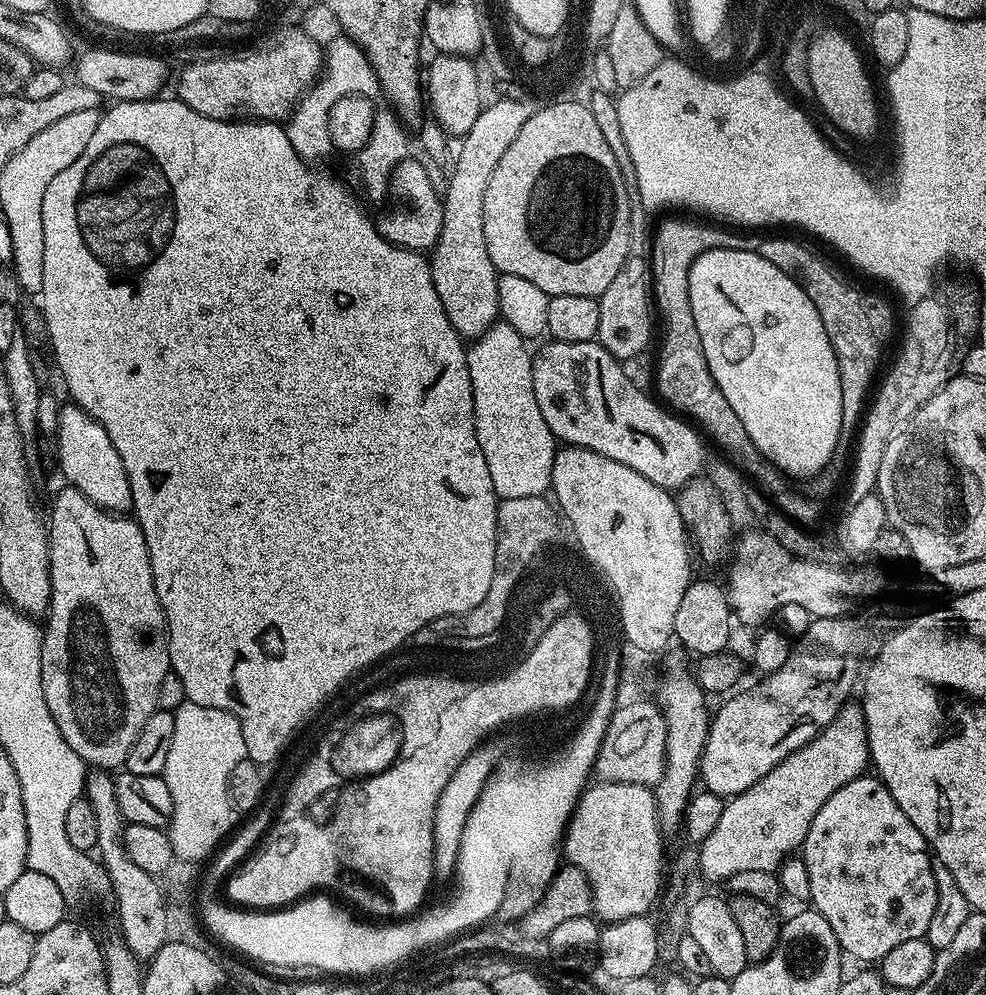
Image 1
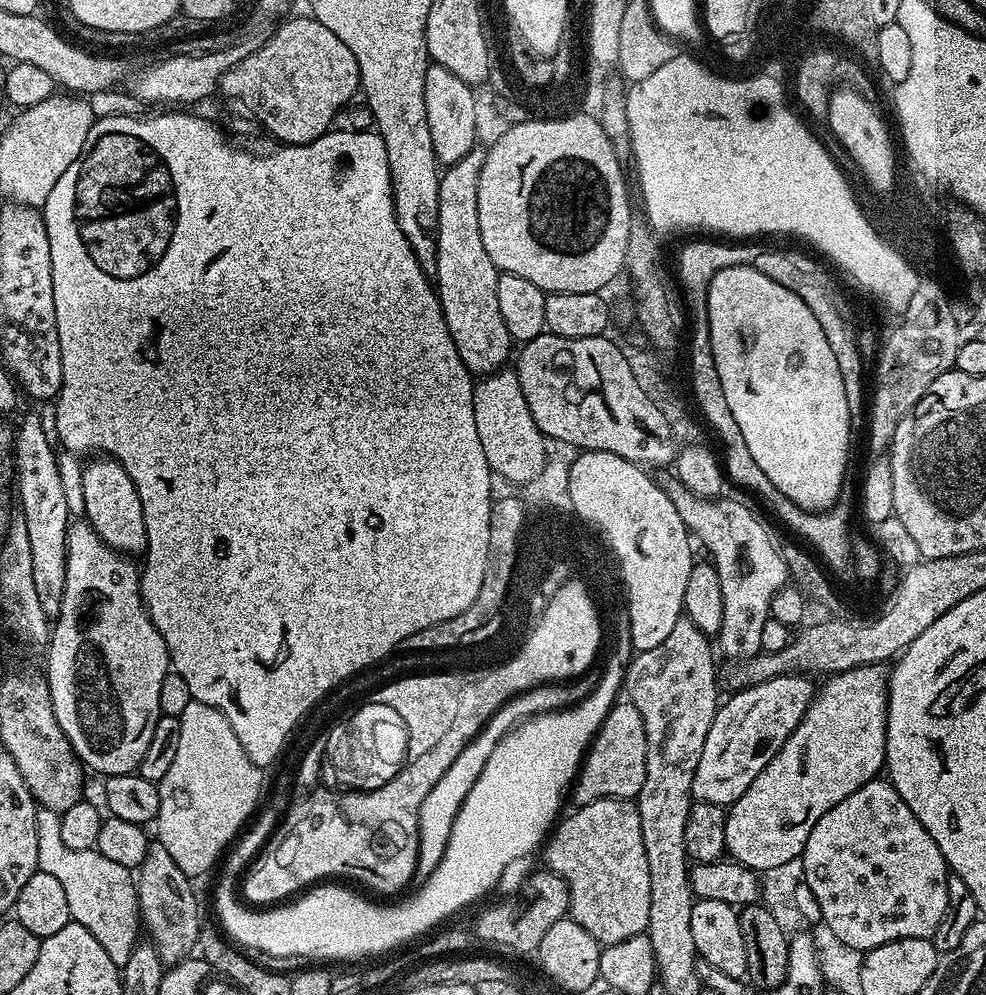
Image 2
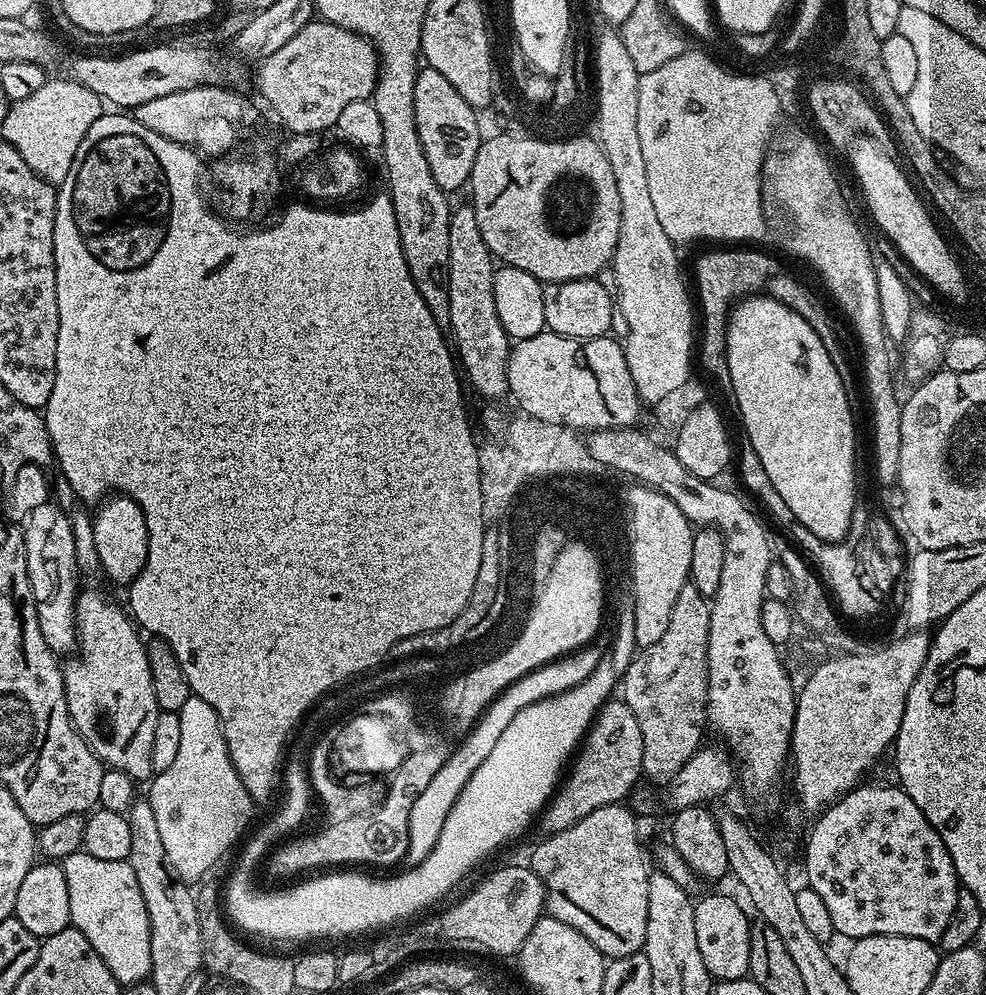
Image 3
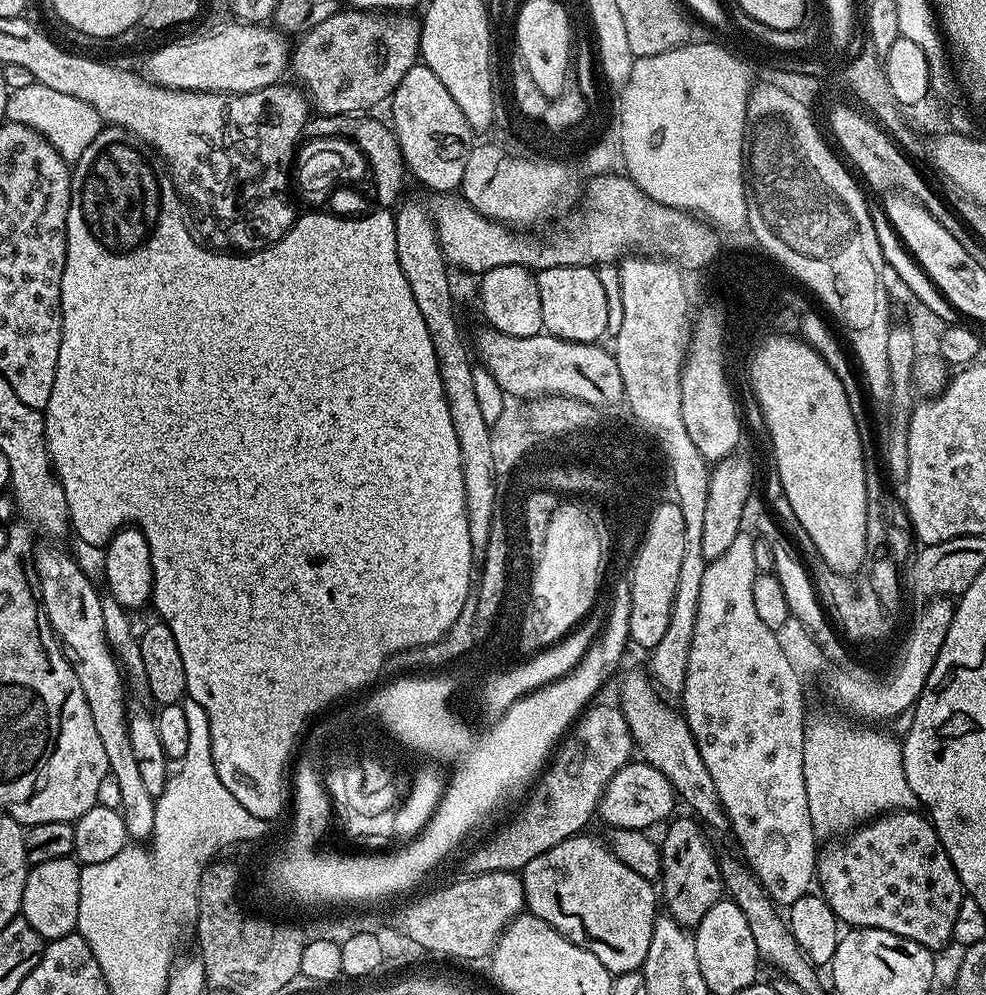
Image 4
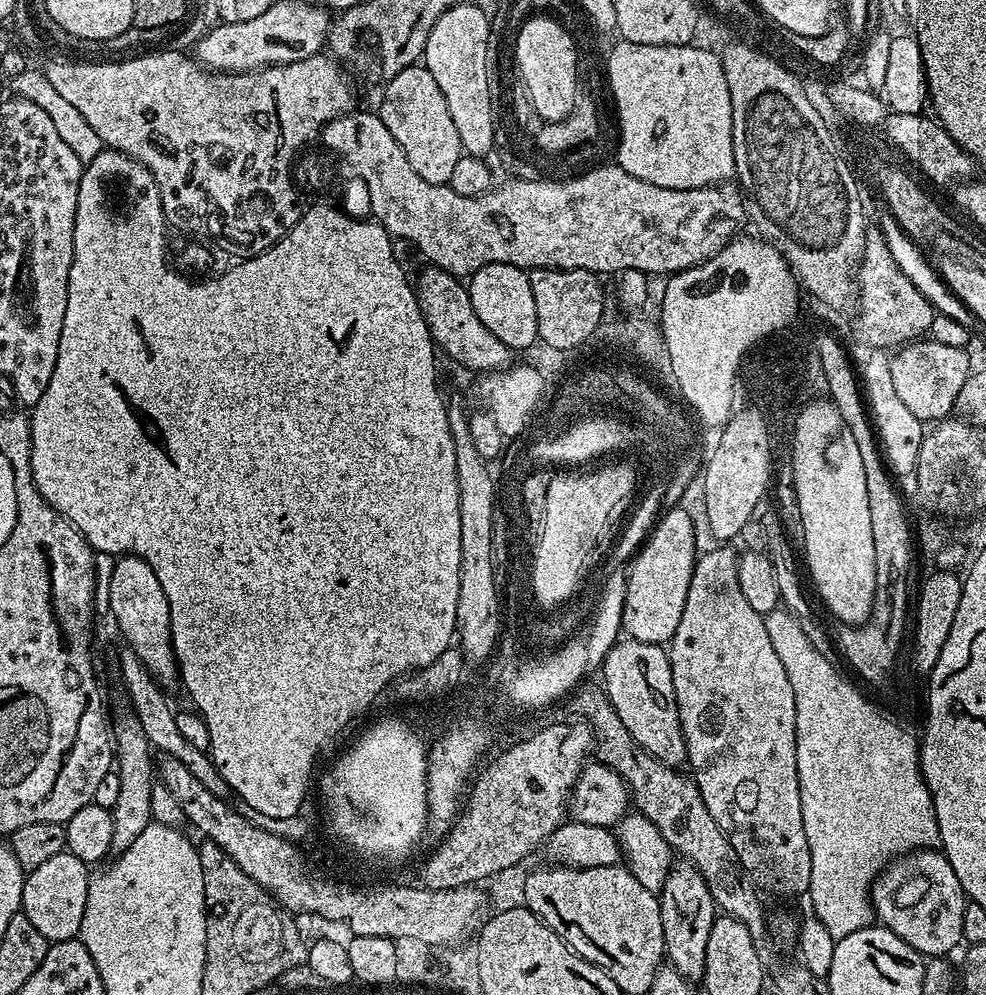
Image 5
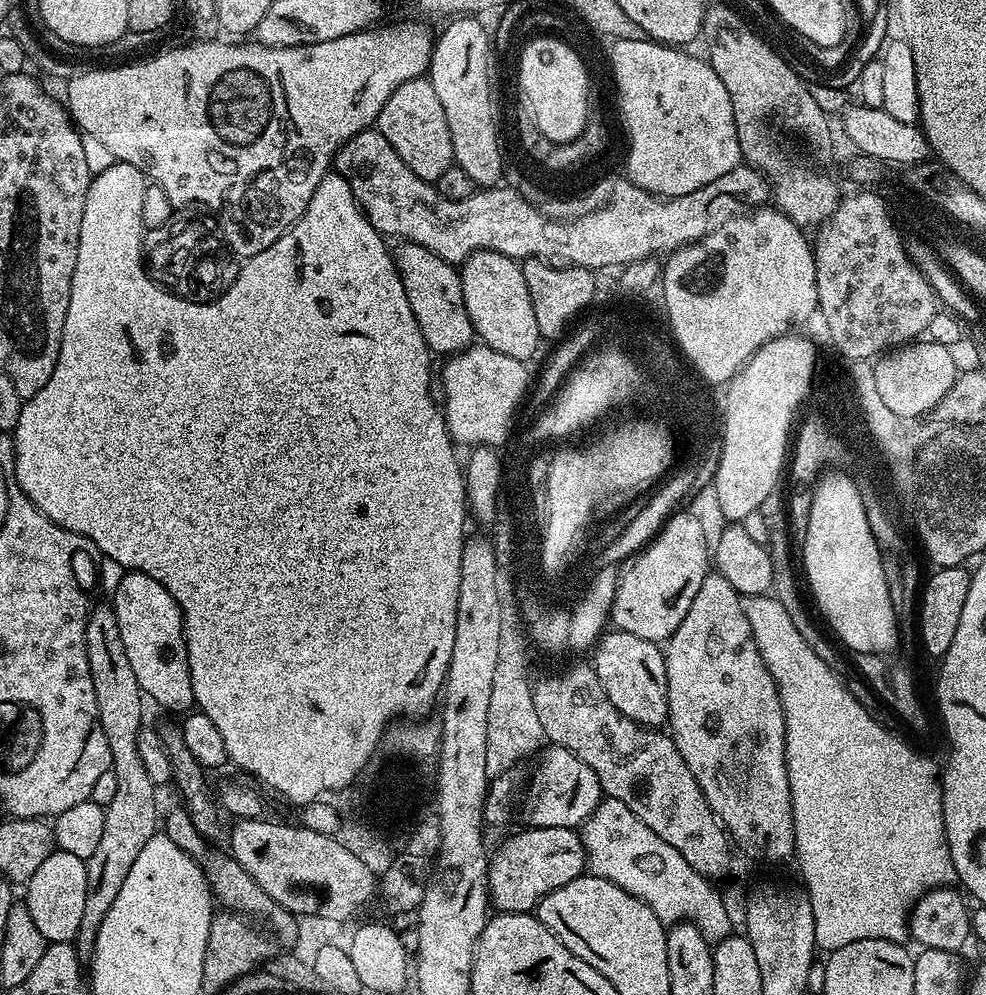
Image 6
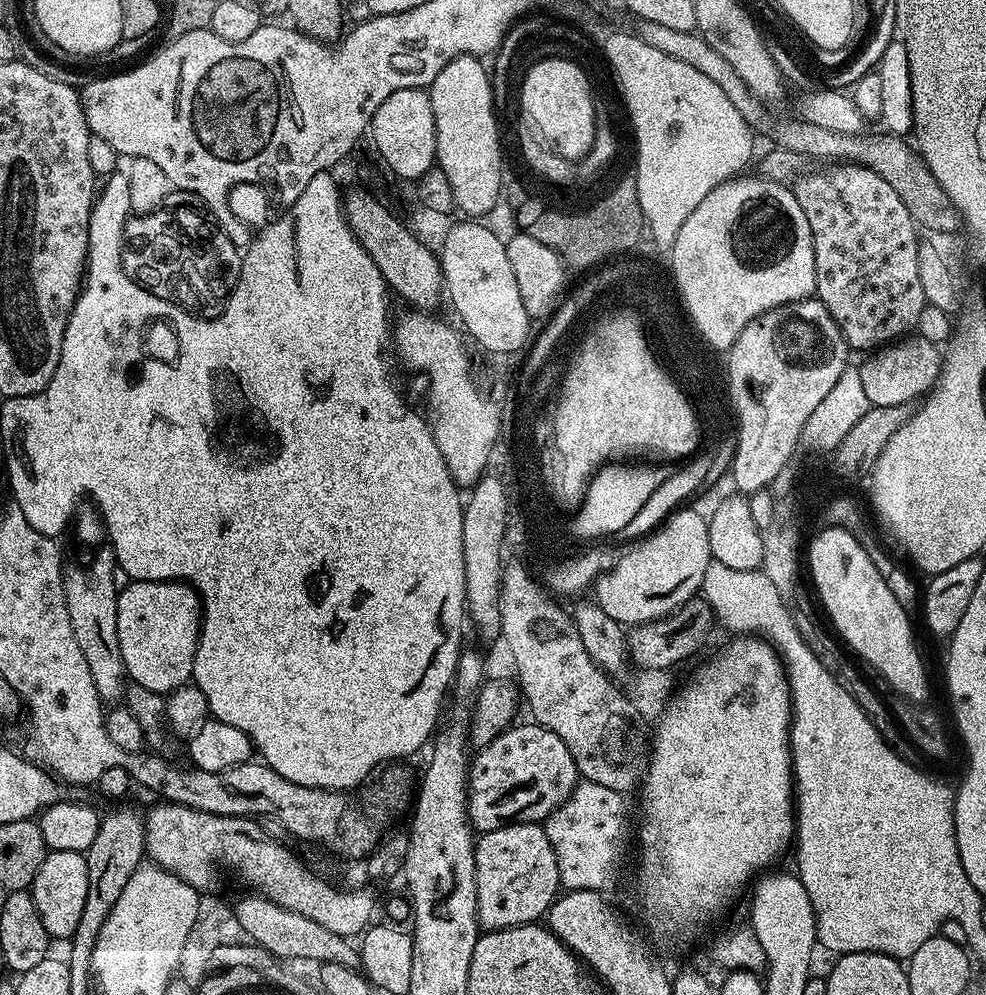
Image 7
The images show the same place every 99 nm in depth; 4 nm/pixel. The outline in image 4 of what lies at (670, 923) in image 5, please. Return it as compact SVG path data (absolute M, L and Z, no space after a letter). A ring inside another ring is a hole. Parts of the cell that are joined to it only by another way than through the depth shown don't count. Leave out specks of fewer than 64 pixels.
M691 815L679 816L667 825L668 833L662 839L662 900L668 903L667 911L681 924L695 926L702 922L706 910L710 910L710 906L714 906L725 895L724 875L718 855L708 841L709 833L705 825Z

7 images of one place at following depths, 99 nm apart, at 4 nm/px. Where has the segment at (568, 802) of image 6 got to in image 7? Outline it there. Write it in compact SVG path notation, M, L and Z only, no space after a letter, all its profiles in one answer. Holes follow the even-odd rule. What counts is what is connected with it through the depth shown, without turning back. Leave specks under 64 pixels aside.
M527 723L509 726L505 732L495 736L492 743L471 757L468 770L468 819L477 833L505 828L507 824L543 822L555 808L561 808L568 801L576 788L576 763L570 750L566 750L566 742L562 742L558 734L546 730L541 724Z

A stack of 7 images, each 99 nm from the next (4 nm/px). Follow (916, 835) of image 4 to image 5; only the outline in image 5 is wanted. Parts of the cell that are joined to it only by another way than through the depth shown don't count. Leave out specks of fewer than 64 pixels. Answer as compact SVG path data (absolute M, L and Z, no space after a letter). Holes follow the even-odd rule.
M917 850L907 853L899 857L898 862L893 862L876 877L874 883L870 888L870 899L874 909L874 916L883 927L890 929L894 934L898 934L898 938L902 938L902 942L906 942L915 952L920 953L925 958L931 957L947 957L947 952L952 952L956 947L961 947L964 944L964 935L962 934L962 914L964 913L964 906L966 897L964 895L964 887L962 882L958 882L958 874L954 874L954 866L950 866L948 857L940 850Z

